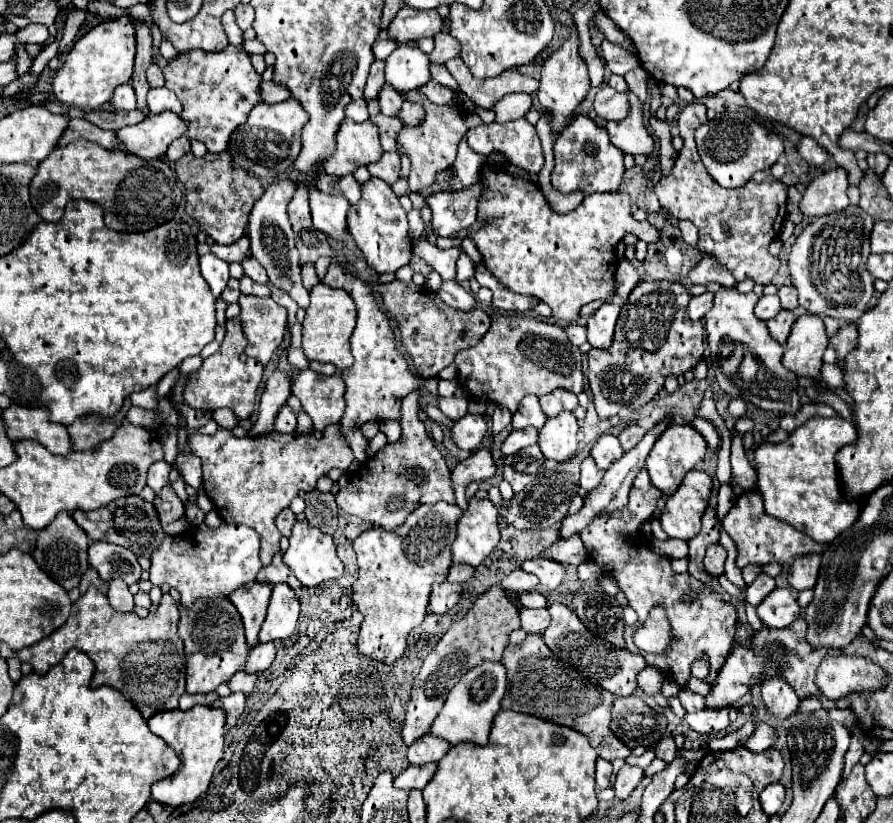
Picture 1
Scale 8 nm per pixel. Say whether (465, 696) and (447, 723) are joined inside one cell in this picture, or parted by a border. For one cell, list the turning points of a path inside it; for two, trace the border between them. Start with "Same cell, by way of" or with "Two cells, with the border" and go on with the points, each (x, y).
Same cell, by way of (445, 719)

